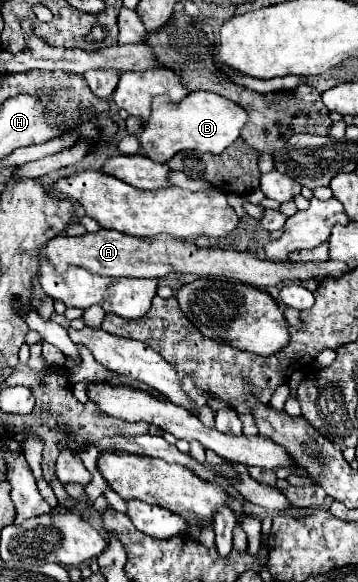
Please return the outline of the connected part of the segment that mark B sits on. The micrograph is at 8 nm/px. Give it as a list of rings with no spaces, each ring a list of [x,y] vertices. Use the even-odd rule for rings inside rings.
[[[210,91],[188,93],[188,97],[178,103],[168,101],[168,97],[154,97],[150,119],[146,121],[140,135],[140,147],[144,155],[156,163],[166,163],[176,153],[188,149],[218,155],[240,137],[240,129],[246,121],[248,115],[240,105]]]

